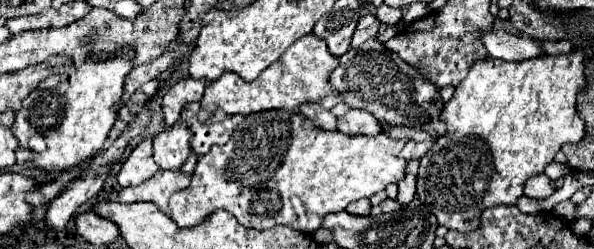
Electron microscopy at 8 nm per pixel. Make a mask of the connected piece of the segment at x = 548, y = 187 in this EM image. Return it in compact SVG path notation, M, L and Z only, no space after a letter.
M536 174L528 178L524 184L524 194L528 198L542 200L542 198L548 198L552 192L554 192L554 182L546 174Z

